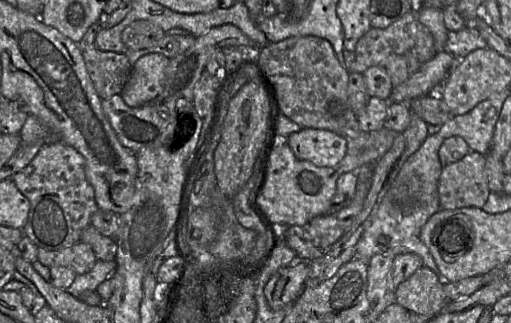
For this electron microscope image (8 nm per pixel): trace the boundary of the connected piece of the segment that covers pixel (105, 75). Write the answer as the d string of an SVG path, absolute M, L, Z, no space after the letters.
M102 19L92 24L78 45L84 58L88 74L94 84L98 95L101 99L107 99L115 94L121 94L125 84L129 79L131 73L131 65L125 53L101 51L96 47L95 37L102 27Z

